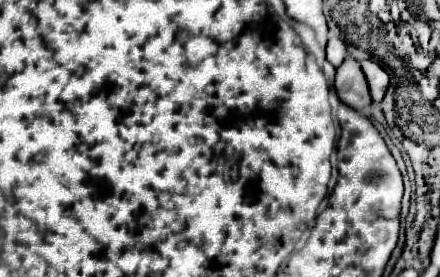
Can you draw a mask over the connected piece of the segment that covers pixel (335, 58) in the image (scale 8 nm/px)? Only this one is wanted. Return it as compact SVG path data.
M331 37L329 43L327 43L327 61L333 65L333 67L339 67L347 57L347 49L345 49L345 43L339 39L339 37Z

